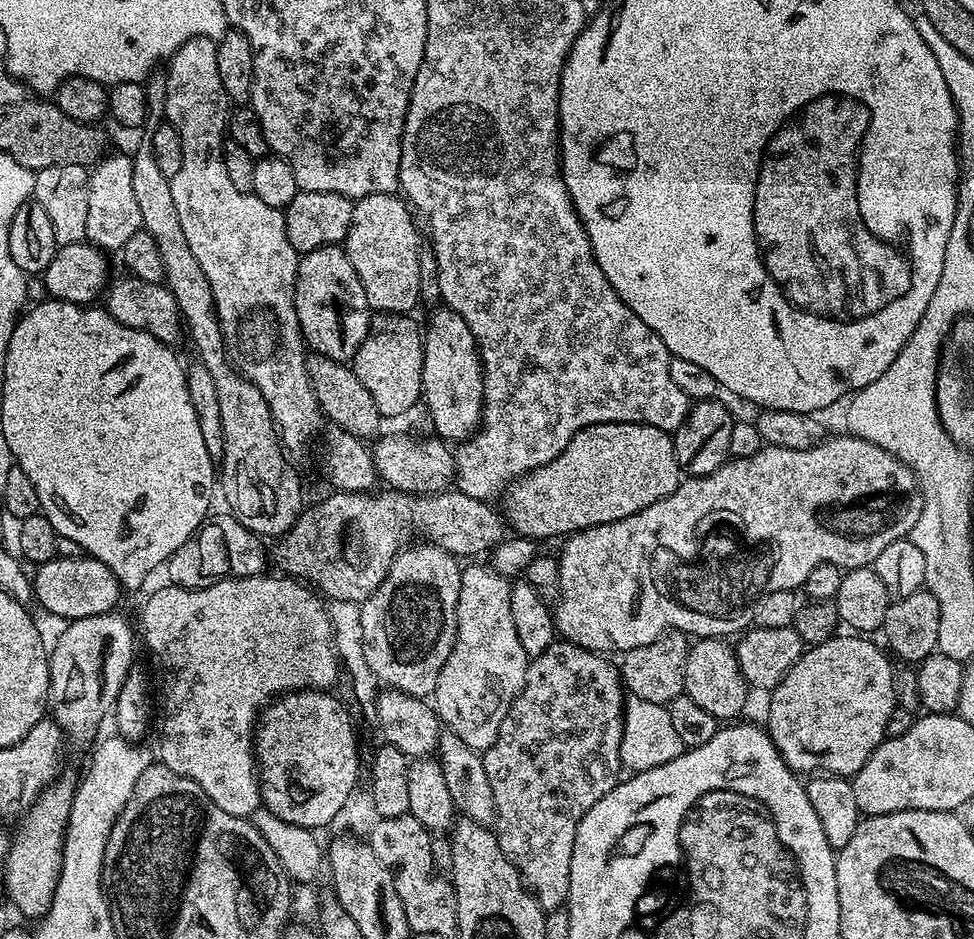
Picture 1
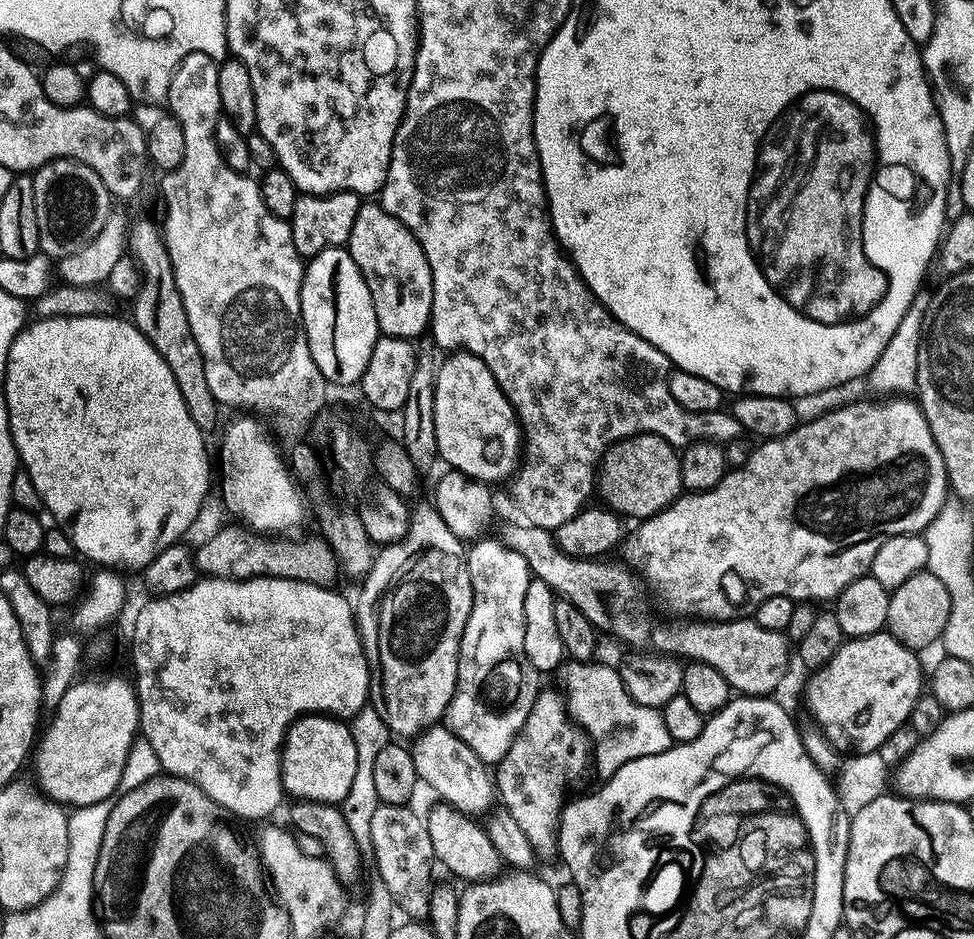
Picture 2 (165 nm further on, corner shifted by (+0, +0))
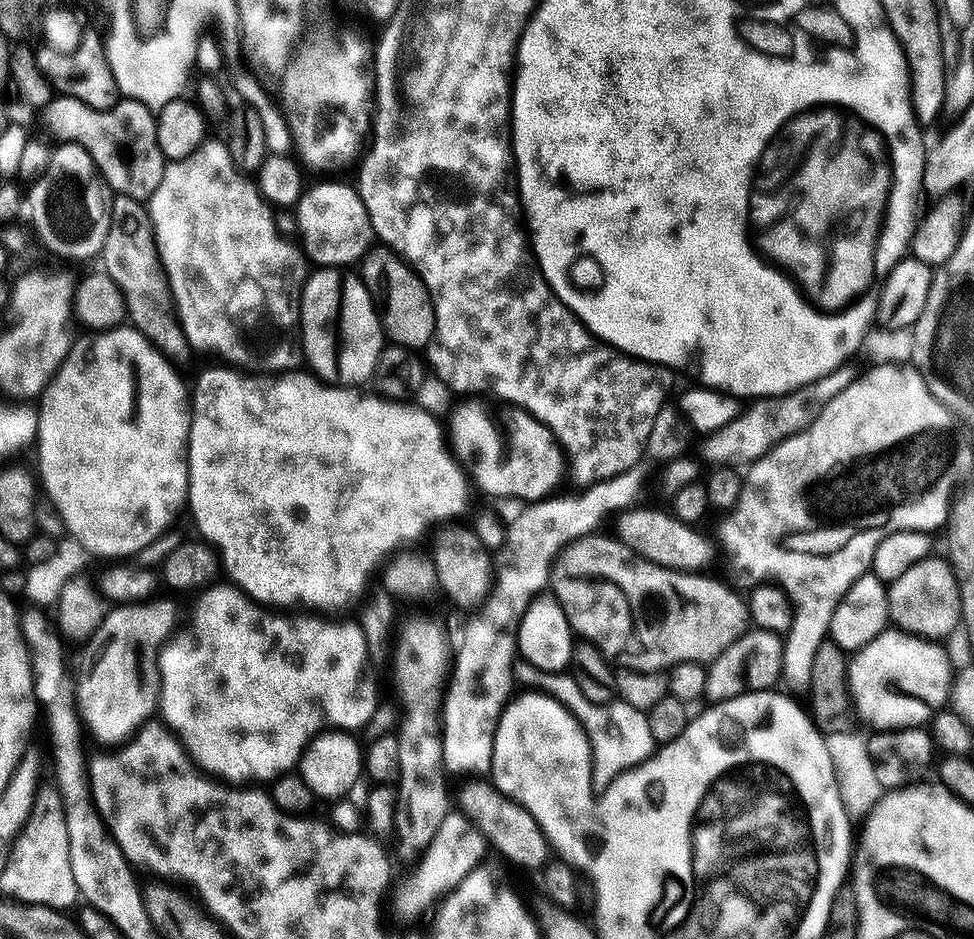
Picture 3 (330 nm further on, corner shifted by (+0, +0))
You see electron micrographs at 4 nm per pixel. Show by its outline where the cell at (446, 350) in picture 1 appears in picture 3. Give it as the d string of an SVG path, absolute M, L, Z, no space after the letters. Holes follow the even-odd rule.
M464 400L451 409L446 436L452 455L460 461L469 481L492 496L517 496L520 502L551 497L560 484L560 475L566 472L566 457L560 443L544 423L523 408L492 404Z

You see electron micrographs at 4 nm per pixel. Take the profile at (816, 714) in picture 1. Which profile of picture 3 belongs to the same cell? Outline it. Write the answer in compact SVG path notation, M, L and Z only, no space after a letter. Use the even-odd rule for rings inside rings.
M885 630L877 634L866 646L862 646L848 661L848 694L855 715L872 730L893 728L918 728L927 725L937 712L948 704L952 692L954 664L948 661L943 643L912 636L909 632Z

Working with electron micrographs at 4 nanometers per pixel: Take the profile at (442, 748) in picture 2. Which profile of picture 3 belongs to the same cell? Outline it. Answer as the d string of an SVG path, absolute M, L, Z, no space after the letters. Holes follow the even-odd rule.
M487 779L465 780L468 781L460 788L458 808L483 834L485 841L491 847L493 844L510 863L517 864L520 868L543 869L550 860L550 845L532 815L521 804L515 804L508 796L502 795Z

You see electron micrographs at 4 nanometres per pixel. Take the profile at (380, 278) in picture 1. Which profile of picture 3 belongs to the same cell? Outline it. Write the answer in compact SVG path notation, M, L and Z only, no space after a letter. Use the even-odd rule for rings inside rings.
M373 246L364 255L358 268L380 314L385 337L397 348L424 350L432 343L436 329L434 306L424 280L398 252L387 246ZM361 267L361 268L360 268Z

